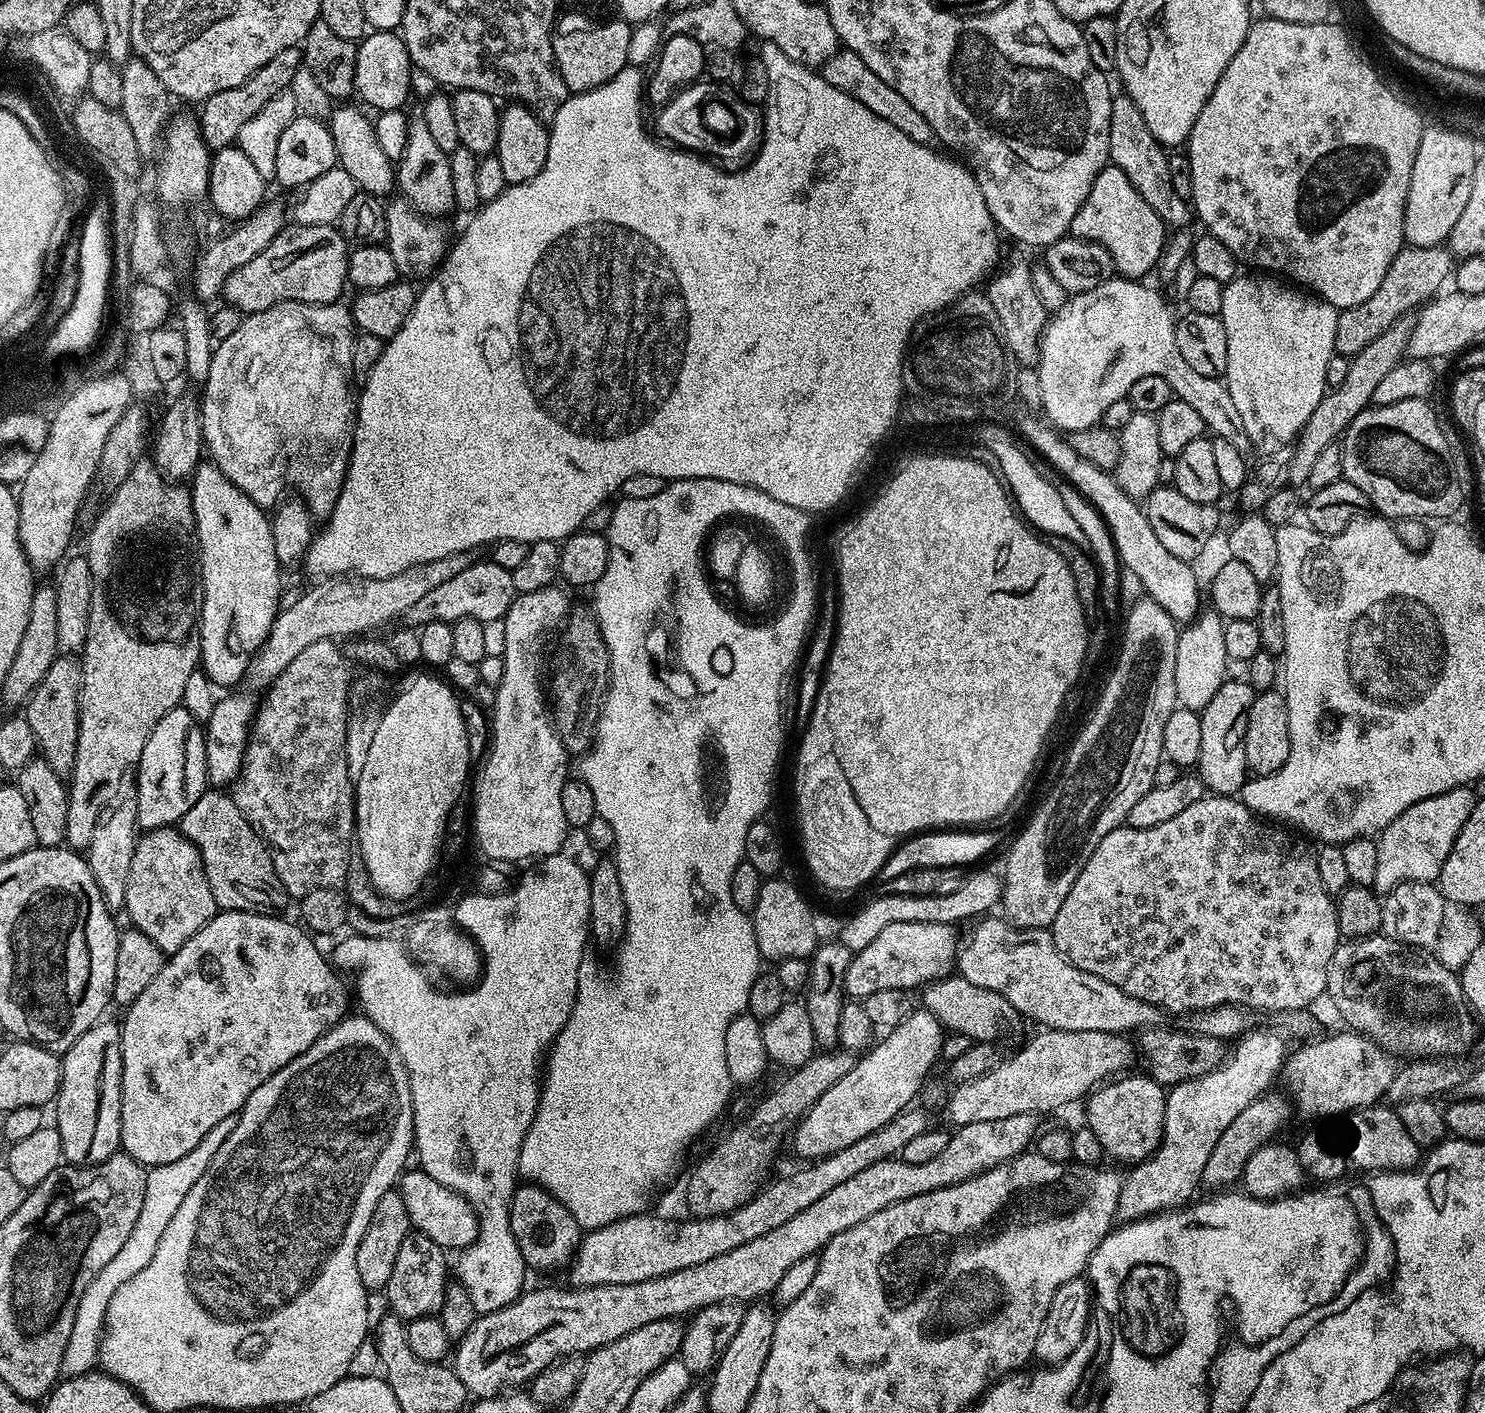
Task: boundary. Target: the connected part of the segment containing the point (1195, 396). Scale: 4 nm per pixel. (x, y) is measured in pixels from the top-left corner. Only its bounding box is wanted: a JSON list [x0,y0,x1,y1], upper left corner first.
[1035,278,1252,454]

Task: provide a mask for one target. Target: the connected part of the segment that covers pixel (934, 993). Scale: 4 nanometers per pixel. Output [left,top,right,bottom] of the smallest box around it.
[923,974,1022,1044]

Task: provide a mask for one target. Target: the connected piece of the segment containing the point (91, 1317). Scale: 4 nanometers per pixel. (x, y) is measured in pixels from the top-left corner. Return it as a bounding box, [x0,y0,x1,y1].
[60,1114,238,1377]

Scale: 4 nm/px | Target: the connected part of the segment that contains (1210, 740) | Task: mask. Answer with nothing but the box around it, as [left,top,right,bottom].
[1198,678,1257,794]

